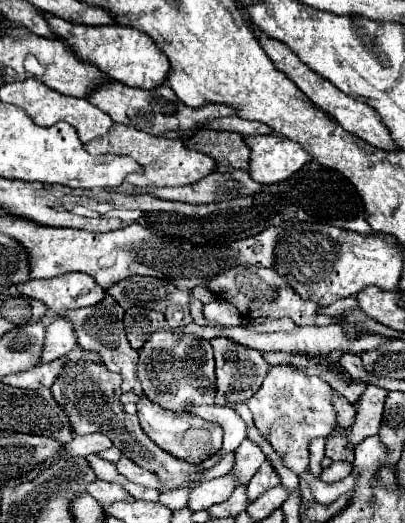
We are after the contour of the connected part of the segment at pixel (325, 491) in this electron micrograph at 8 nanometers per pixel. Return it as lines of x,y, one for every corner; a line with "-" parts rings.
352,469
352,473
350,473
346,479
338,481
338,483
330,483
330,485
324,483
324,481
320,481
320,479
314,479
314,475
312,475
310,471
302,473
302,475
300,475
300,481
306,481
306,483
308,483
308,487
310,487
312,495
314,495
314,499
316,499
318,503
330,505
330,503
334,503
340,495
348,493
350,489
354,489
354,485
356,485
354,471
356,471
356,469

